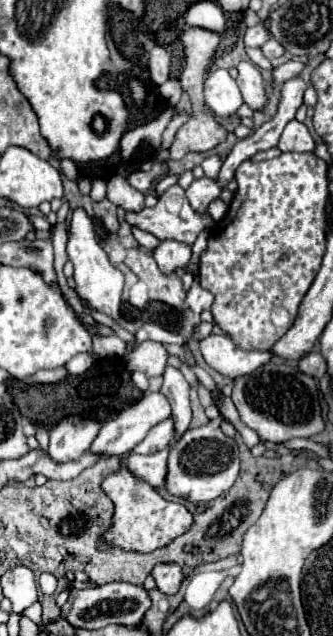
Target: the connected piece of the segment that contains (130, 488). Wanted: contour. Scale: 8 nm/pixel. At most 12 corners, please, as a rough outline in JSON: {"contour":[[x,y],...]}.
{"contour":[[123,464],[101,480],[109,546],[149,554],[193,526]]}

